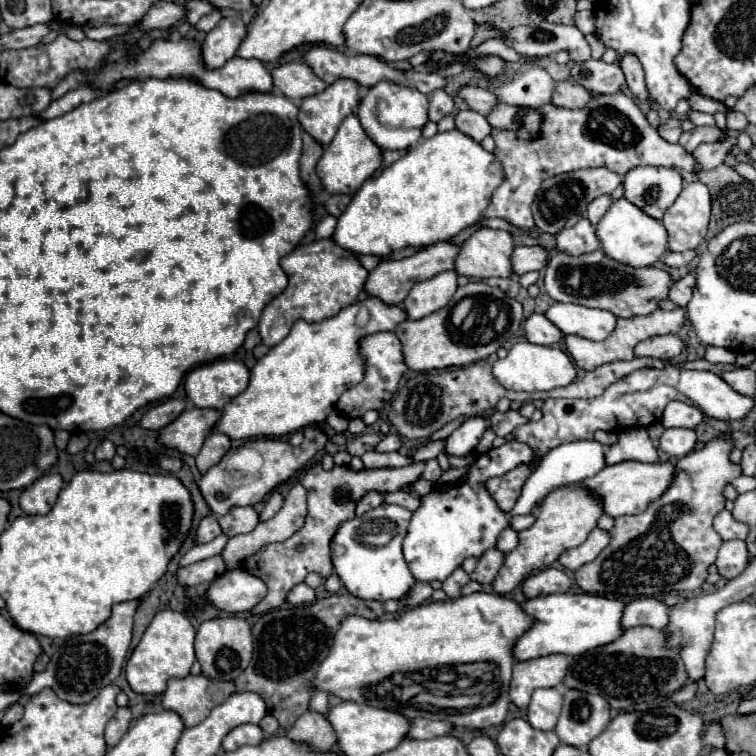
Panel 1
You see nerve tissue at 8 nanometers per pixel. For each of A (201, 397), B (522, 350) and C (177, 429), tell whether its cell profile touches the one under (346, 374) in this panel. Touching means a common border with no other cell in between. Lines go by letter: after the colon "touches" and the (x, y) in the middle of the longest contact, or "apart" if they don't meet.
A: touches (241, 392)
B: apart
C: touches (217, 420)

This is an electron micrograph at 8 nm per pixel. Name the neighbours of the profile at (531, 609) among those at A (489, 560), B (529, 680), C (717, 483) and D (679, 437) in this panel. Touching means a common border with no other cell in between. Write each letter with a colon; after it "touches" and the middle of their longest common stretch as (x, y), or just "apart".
A: apart
B: touches (544, 656)
C: touches (600, 594)
D: apart

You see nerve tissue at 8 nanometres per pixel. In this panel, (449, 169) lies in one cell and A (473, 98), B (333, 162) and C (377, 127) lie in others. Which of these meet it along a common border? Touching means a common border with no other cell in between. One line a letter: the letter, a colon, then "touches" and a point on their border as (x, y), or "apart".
A: apart
B: touches (361, 184)
C: touches (414, 145)

